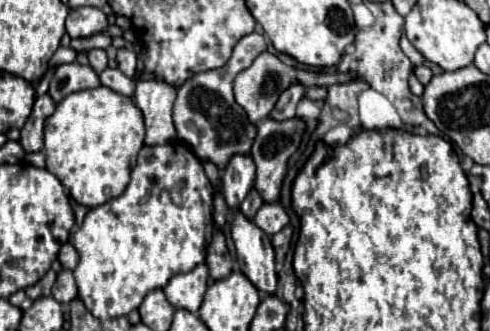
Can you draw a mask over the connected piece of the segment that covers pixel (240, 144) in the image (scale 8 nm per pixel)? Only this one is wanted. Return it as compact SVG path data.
M253 32L237 42L233 48L233 56L229 62L217 70L205 70L201 74L195 74L189 78L179 90L177 90L177 100L173 106L173 122L177 136L191 146L193 154L197 158L213 162L217 168L225 168L229 158L235 154L249 154L253 146L253 138L257 136L257 126L249 122L245 110L237 106L233 98L233 78L251 66L251 62L267 50L265 36L259 32Z

